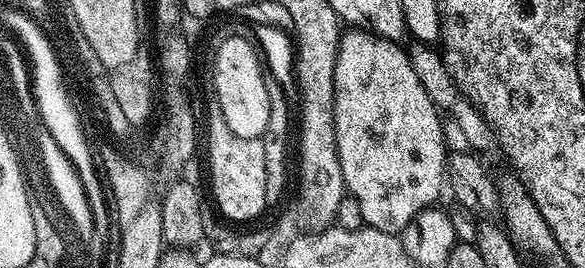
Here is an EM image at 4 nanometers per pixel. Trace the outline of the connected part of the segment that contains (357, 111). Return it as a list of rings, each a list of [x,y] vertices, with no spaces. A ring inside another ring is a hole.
[[[348,29],[340,36],[334,75],[336,105],[336,148],[342,165],[347,194],[358,200],[365,224],[383,233],[399,236],[420,211],[427,210],[446,191],[449,148],[444,148],[441,112],[436,110],[430,93],[418,81],[418,73],[408,60],[407,50],[399,42],[382,39],[367,29]]]

